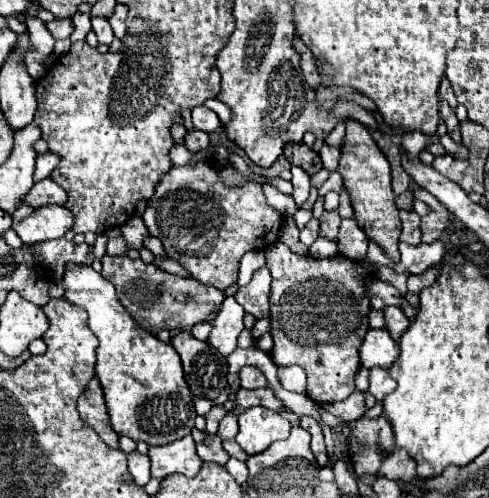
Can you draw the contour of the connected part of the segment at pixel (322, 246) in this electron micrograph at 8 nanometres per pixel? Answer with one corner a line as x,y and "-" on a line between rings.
318,237
318,239
310,245
310,255
312,255
312,257
334,257
334,255
338,255
336,241
328,241
328,239

